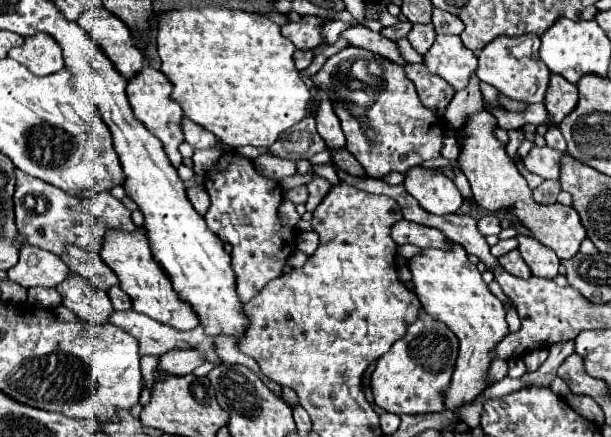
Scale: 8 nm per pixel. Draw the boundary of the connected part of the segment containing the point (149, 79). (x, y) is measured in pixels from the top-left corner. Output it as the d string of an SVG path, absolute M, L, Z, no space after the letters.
M143 67L143 71L139 71L135 77L131 77L131 81L127 83L127 97L131 103L131 109L135 113L135 117L153 133L161 139L165 153L169 157L169 161L179 167L181 165L181 153L177 151L177 147L183 141L183 133L181 133L181 119L183 119L183 111L179 107L179 103L175 99L171 99L171 81L157 69L153 67Z

